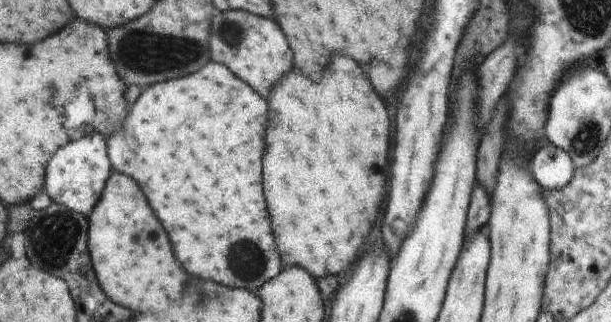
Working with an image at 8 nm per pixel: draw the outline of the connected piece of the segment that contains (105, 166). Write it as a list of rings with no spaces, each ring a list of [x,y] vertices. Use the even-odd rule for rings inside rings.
[[[100,133],[87,135],[85,139],[70,141],[65,147],[61,147],[61,151],[56,151],[46,168],[45,188],[51,201],[89,217],[102,198],[104,187],[111,177],[107,152],[105,137]]]

